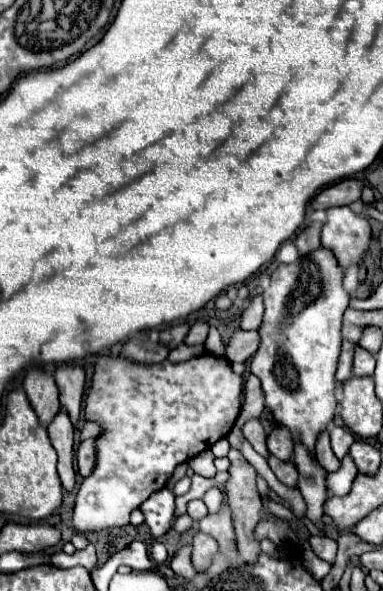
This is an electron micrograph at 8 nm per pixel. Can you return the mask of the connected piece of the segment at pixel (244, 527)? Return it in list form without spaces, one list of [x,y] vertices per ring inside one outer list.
[[[230,448],[227,457],[231,460],[231,468],[229,468],[229,482],[225,484],[227,488],[227,498],[229,498],[229,506],[231,506],[231,512],[233,512],[233,524],[235,524],[235,534],[237,534],[237,548],[239,548],[239,556],[245,564],[253,564],[257,562],[259,554],[261,554],[261,546],[259,546],[259,540],[253,536],[253,530],[257,526],[257,522],[261,520],[261,496],[257,492],[257,486],[255,486],[255,468],[237,452]]]

